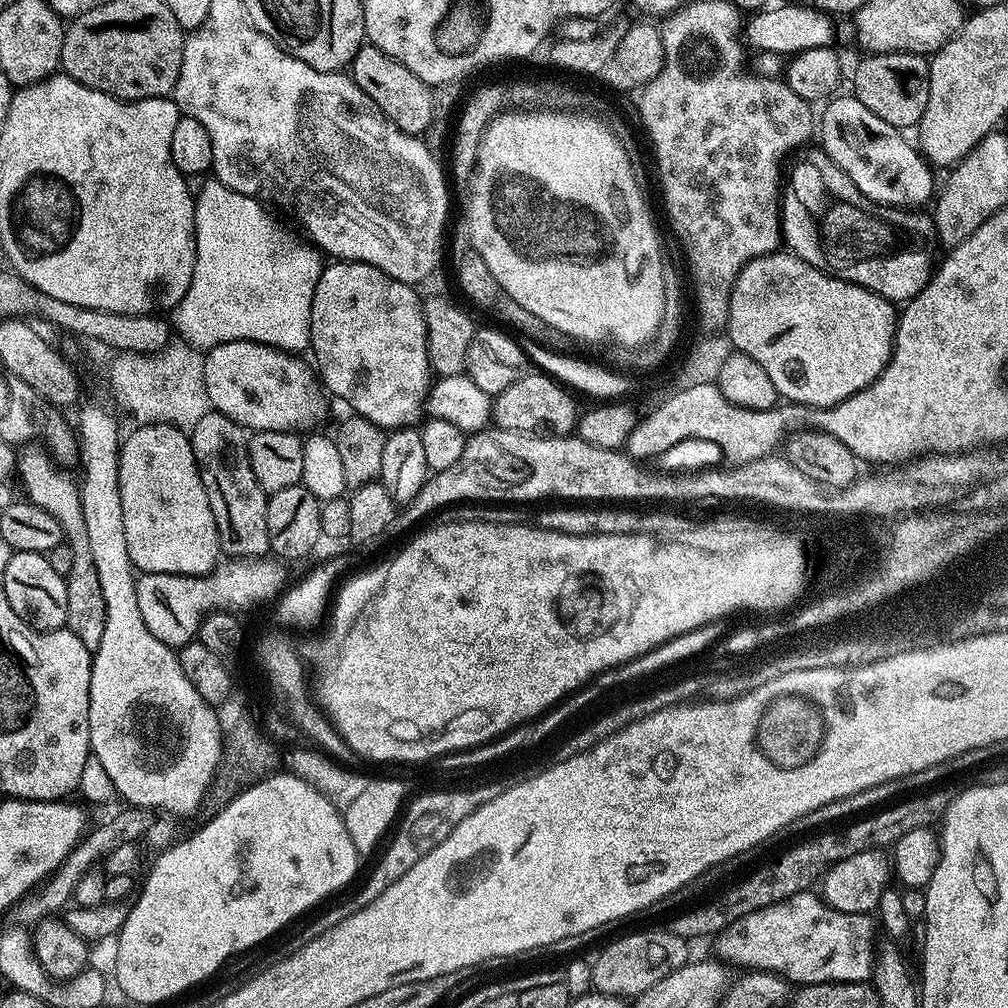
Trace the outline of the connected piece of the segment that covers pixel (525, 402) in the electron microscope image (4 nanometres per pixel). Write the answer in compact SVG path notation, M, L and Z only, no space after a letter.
M532 370L520 376L518 382L506 386L506 390L502 390L495 396L492 420L495 427L515 432L566 436L578 424L575 399L577 400L577 397L559 380L554 380L539 370Z

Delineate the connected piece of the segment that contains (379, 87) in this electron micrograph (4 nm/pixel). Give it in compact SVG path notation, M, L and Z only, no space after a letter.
M365 43L356 51L350 65L350 75L357 86L380 107L394 126L406 134L420 136L431 124L431 87L418 74L410 74L402 62L382 54L373 44Z

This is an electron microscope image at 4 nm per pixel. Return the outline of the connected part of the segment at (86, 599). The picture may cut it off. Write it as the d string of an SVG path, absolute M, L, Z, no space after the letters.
M28 452L24 456L23 453L18 460L18 478L24 482L31 503L46 510L46 514L50 514L54 522L58 522L63 539L74 554L74 562L70 562L70 574L64 577L68 619L66 626L71 632L78 634L82 646L95 650L98 642L102 642L102 630L106 630L106 598L102 598L102 582L98 582L98 570L94 570L90 538L86 538L86 518L82 518L80 490L75 479L72 481L58 472L52 466L53 461L45 456L36 452Z

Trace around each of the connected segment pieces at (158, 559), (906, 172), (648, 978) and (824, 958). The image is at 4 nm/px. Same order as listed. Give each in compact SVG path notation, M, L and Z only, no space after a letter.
M141 424L133 427L133 432L123 437L120 446L120 465L118 466L118 478L120 479L120 497L122 498L122 523L126 525L126 546L130 550L130 558L133 565L141 573L161 572L162 574L178 574L179 576L206 576L211 573L221 559L220 539L218 538L218 526L214 522L214 510L210 510L210 498L206 498L206 486L202 486L200 471L194 458L192 441L189 433L174 425L166 424Z
M837 95L823 105L824 113L821 116L819 113L818 116L819 147L846 173L850 182L854 182L854 186L858 186L865 201L885 206L920 206L923 200L931 201L934 196L933 169L929 167L913 145L912 148L908 145L908 140L904 137L907 135L901 129L882 122L882 118L878 118L878 114L870 114L870 110L866 110L866 106L862 106L862 102L858 102L855 95L847 95Z
M652 928L649 932L632 932L612 940L591 961L592 987L604 996L635 998L641 996L654 982L662 982L666 974L674 974L682 965L689 963L689 941L683 940L670 930Z
M809 890L806 892L799 892L790 898L786 898L777 904L766 906L762 910L758 910L754 914L746 914L742 918L738 918L738 922L734 922L729 928L724 928L720 931L720 935L715 937L714 944L716 944L715 955L719 957L725 965L737 964L740 970L755 970L757 972L772 972L776 976L783 976L785 980L791 982L793 985L799 986L801 984L817 984L818 982L864 982L871 977L872 966L874 963L874 947L872 948L872 924L874 928L874 920L871 915L863 912L843 912L837 908L830 907L829 904L824 903L819 895L815 896L815 891Z

